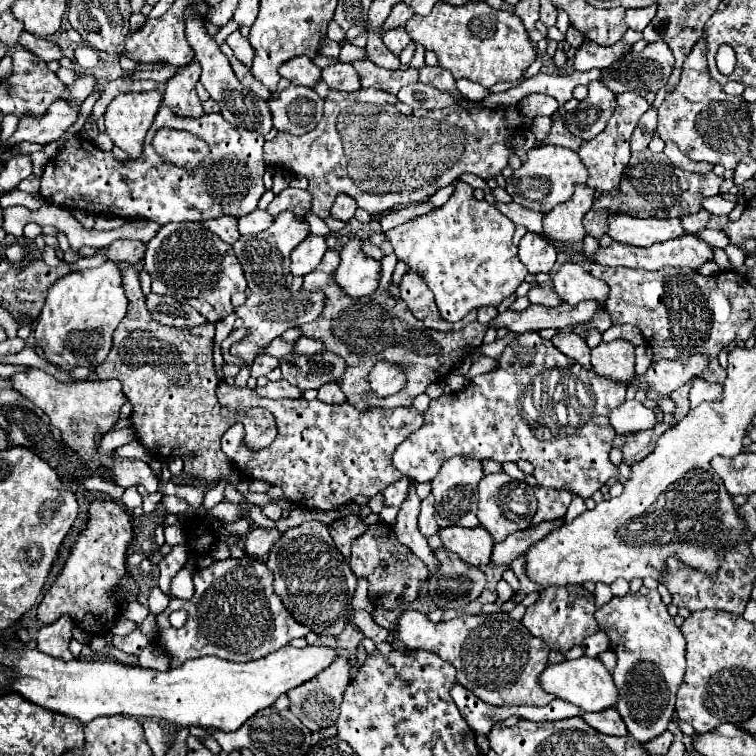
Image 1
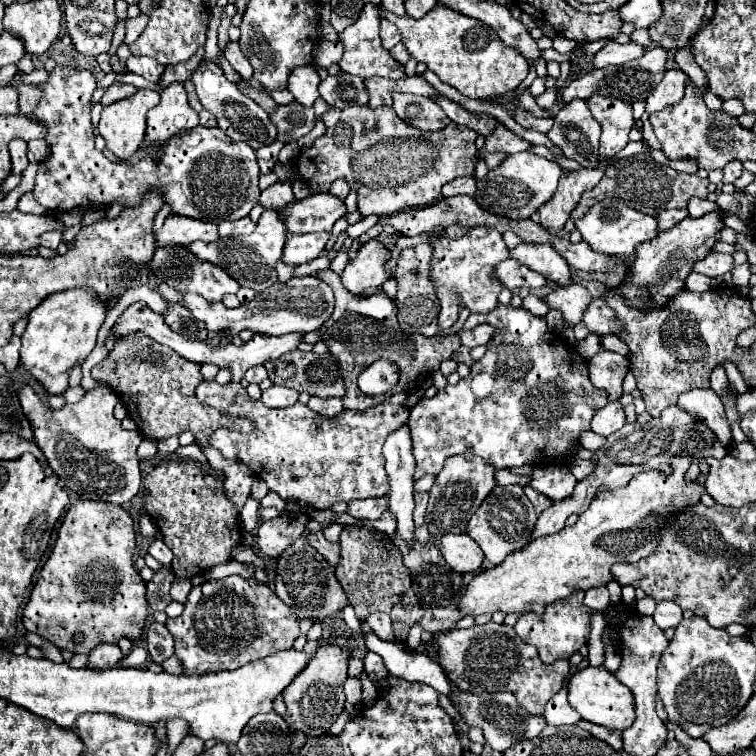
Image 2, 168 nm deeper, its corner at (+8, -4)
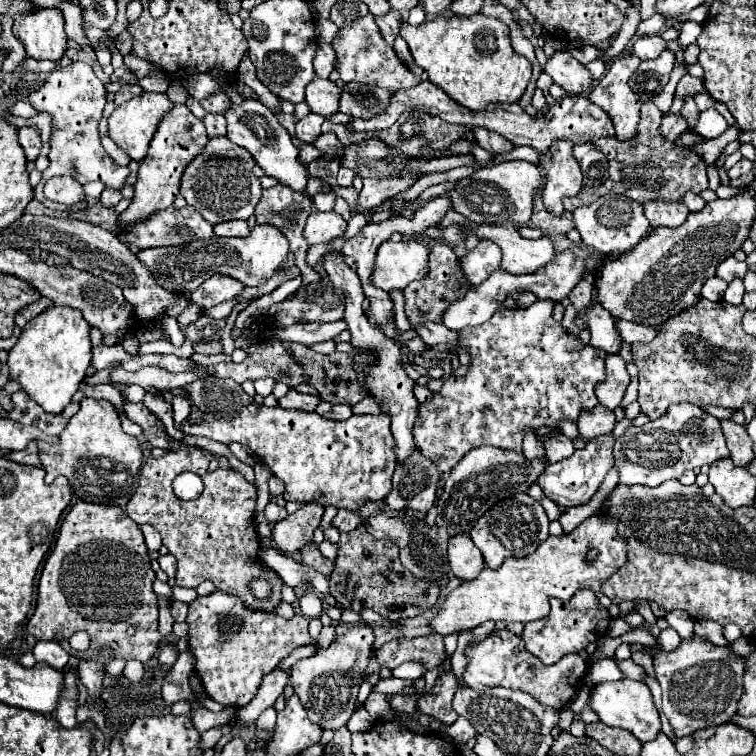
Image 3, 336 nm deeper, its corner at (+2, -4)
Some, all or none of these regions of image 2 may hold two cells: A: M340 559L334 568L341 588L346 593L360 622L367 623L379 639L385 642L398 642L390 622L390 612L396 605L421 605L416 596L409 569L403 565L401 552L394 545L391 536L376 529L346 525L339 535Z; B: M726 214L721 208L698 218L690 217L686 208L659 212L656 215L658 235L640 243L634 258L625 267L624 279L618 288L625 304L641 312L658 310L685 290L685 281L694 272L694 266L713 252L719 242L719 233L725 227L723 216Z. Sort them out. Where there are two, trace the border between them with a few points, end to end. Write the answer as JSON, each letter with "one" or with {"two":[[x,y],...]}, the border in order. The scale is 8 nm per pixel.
{"A":{"two":[[389,614],[378,611],[362,620]]},"B":{"two":[[688,216],[685,216],[673,226],[658,231]]}}

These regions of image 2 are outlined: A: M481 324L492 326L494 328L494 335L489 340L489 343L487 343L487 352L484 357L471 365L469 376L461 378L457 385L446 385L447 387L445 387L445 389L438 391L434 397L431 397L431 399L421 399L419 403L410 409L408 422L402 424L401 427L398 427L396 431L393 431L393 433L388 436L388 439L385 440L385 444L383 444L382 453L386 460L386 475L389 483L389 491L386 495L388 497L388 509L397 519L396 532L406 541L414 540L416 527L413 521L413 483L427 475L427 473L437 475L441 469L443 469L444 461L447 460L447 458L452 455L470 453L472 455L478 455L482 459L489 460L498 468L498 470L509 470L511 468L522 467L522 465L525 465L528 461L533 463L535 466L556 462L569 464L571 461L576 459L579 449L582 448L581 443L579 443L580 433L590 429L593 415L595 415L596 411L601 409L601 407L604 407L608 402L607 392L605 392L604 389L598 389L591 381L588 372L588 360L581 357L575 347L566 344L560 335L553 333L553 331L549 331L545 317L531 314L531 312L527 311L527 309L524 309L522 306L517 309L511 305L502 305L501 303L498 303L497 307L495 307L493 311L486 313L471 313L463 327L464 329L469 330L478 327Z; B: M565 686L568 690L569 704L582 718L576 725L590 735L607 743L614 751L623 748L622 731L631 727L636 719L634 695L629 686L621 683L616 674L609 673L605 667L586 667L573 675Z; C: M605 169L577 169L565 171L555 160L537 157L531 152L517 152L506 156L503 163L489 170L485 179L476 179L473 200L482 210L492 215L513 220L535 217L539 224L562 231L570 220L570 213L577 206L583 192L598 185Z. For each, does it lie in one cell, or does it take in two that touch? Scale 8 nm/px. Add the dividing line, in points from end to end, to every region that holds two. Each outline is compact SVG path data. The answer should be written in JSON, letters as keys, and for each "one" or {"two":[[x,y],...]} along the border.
{"A":{"two":[[408,422],[412,442],[412,455],[415,462],[413,470],[414,480]]},"B":{"two":[[582,719],[608,728],[617,729],[621,732]]},"C":{"two":[[565,171],[559,177],[556,189],[548,201],[537,210],[536,215]]}}

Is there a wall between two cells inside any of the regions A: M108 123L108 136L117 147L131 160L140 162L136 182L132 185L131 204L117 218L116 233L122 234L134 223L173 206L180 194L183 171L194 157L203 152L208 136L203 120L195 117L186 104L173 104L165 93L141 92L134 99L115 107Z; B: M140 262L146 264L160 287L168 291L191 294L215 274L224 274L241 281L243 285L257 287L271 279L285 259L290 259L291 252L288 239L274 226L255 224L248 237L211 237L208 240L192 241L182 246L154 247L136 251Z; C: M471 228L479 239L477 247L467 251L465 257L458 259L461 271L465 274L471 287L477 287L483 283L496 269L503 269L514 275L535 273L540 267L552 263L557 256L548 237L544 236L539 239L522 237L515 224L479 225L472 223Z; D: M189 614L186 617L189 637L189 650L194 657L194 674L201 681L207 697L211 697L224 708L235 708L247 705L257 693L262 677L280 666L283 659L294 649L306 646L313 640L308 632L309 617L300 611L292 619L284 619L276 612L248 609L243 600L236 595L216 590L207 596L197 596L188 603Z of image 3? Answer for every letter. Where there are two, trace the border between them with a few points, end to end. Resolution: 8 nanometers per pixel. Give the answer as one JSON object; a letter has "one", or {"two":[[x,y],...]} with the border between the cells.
{"A":{"two":[[173,104],[158,122],[147,147],[147,152],[140,162]]},"B":"one","C":{"two":[[479,239],[489,238],[499,248],[501,251],[500,268]]},"D":"one"}

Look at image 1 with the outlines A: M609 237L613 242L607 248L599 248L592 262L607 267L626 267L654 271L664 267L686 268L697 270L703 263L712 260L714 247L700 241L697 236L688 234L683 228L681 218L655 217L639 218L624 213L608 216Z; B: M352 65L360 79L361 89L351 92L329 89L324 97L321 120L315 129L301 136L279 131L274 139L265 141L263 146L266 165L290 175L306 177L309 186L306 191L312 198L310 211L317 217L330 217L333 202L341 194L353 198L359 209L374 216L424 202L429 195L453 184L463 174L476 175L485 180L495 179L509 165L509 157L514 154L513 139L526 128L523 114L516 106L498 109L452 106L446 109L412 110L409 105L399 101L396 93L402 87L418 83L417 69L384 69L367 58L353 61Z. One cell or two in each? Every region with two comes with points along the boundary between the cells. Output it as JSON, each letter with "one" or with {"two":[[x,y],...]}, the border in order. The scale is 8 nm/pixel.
{"A":{"two":[[685,231],[677,238],[655,242],[651,246],[646,247],[624,244],[613,240]]},"B":{"two":[[361,88],[373,86],[395,94]]}}

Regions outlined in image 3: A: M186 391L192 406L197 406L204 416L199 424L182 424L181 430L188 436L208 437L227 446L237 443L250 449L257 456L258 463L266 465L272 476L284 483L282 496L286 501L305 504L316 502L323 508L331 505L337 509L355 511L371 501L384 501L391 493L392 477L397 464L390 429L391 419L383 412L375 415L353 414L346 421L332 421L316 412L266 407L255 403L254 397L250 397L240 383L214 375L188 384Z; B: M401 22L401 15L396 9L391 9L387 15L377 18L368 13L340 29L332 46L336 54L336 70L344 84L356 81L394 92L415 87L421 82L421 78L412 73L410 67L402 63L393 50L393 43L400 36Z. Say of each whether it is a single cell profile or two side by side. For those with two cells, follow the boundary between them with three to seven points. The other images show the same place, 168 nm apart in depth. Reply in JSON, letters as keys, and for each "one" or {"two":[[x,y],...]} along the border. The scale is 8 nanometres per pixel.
{"A":"one","B":{"two":[[375,17],[374,20],[382,38],[392,46]]}}

